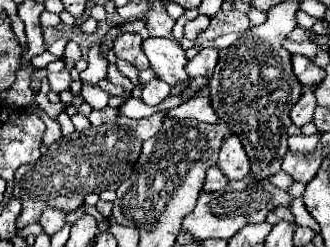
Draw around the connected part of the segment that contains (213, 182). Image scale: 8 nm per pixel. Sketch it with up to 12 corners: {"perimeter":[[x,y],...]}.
{"perimeter":[[217,168],[207,170],[207,180],[203,190],[221,190],[229,180]]}

